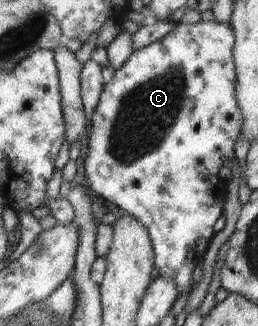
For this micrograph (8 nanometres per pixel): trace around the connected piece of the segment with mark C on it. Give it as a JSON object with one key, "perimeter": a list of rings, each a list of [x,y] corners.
{"perimeter":[[[202,21],[197,24],[180,22],[165,38],[133,52],[122,67],[116,70],[114,78],[103,86],[98,105],[91,119],[92,134],[90,134],[89,148],[83,153],[83,158],[80,160],[80,177],[85,179],[87,189],[94,191],[104,200],[114,203],[120,210],[125,210],[146,228],[152,242],[154,267],[158,268],[158,273],[162,278],[174,282],[178,294],[191,292],[192,274],[202,261],[215,236],[213,227],[216,220],[223,216],[222,206],[226,199],[225,181],[218,176],[218,172],[223,166],[224,159],[229,160],[235,156],[234,146],[236,141],[241,138],[240,122],[242,120],[240,120],[240,108],[236,104],[234,94],[236,92],[236,72],[234,60],[232,60],[232,48],[234,48],[234,34],[228,23]]]}

